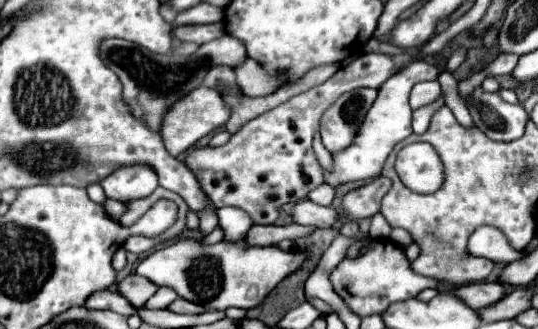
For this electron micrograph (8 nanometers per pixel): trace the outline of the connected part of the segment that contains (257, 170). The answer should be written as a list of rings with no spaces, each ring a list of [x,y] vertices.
[[[361,54],[351,64],[339,68],[327,82],[289,98],[245,124],[227,144],[193,150],[185,166],[197,176],[203,192],[217,208],[235,206],[245,210],[255,224],[275,224],[283,204],[305,200],[309,190],[325,182],[321,164],[313,152],[313,136],[319,130],[323,112],[349,90],[379,88],[393,72],[395,64],[387,54]]]

